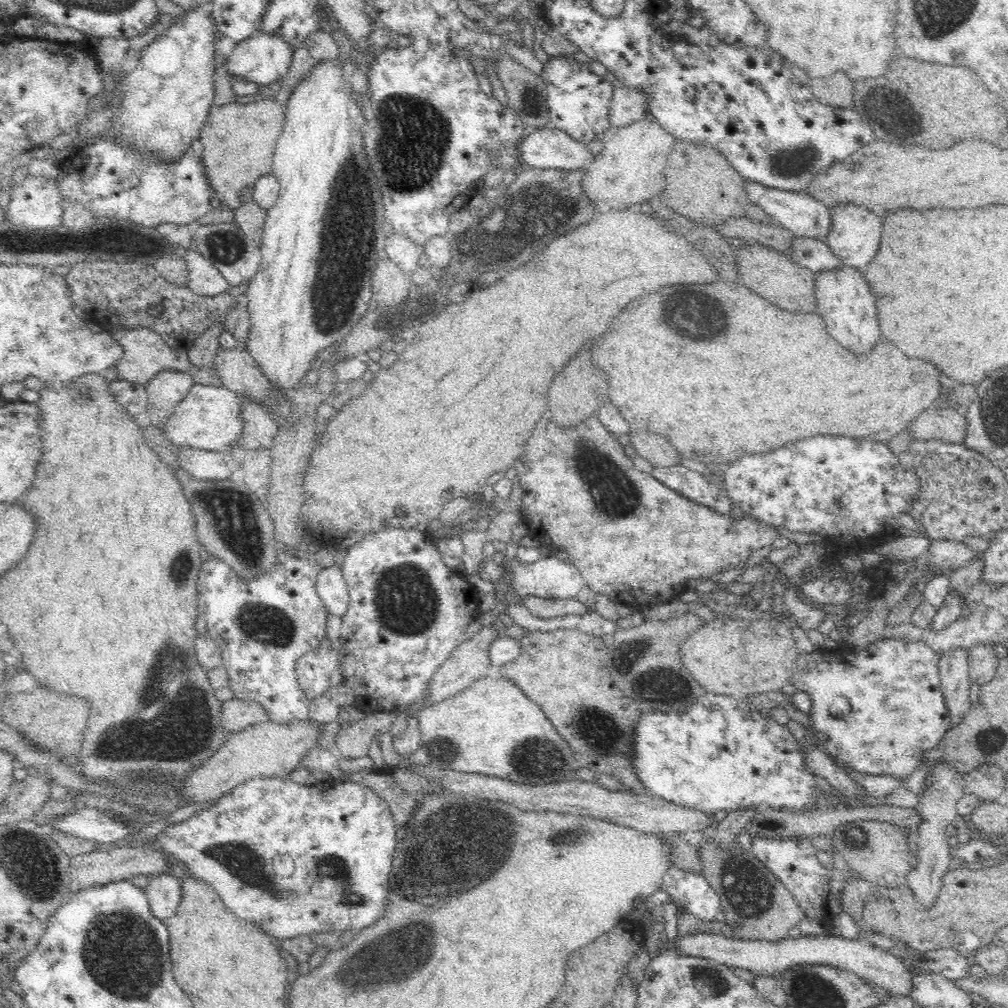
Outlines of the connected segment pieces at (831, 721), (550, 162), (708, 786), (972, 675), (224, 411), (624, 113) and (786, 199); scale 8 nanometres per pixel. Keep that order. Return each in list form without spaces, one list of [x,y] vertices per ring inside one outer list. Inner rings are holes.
[[[881,638],[854,654],[844,652],[844,656],[826,656],[810,648],[801,652],[789,682],[811,698],[810,715],[815,728],[814,736],[836,763],[862,774],[906,778],[921,766],[920,758],[924,752],[937,746],[955,724],[946,709],[941,691],[940,658],[922,640],[904,642],[895,638]],[[836,696],[844,696],[850,703],[852,711],[845,718],[836,719],[830,714],[830,705]]]
[[[551,127],[526,136],[519,144],[519,152],[522,162],[540,169],[589,169],[596,160],[586,144]]]
[[[708,694],[708,706],[700,706],[694,704],[692,708],[692,718],[690,714],[660,714],[660,712],[644,713],[642,712],[638,724],[634,726],[634,771],[638,775],[638,779],[642,781],[642,785],[646,788],[649,794],[660,797],[661,799],[672,801],[673,803],[685,806],[686,808],[695,808],[705,812],[706,814],[714,814],[715,812],[727,812],[738,810],[738,808],[757,807],[760,804],[768,804],[773,809],[788,809],[800,811],[804,806],[814,804],[816,800],[820,800],[820,788],[814,780],[814,773],[808,771],[806,763],[804,763],[804,755],[802,755],[801,746],[794,736],[788,731],[787,726],[780,726],[773,719],[764,718],[757,709],[751,707],[747,698],[733,697],[733,696],[720,696],[720,694]]]
[[[976,644],[969,649],[969,679],[978,686],[991,681],[998,668],[998,654],[993,644]]]
[[[193,384],[184,400],[174,408],[170,418],[161,425],[164,436],[179,447],[201,448],[222,451],[240,440],[242,421],[242,400],[239,395],[222,386]]]
[[[627,86],[614,89],[610,100],[610,125],[624,127],[634,124],[638,120],[649,120],[650,105],[642,88],[628,88]]]
[[[746,181],[744,189],[748,193],[750,206],[760,206],[764,212],[771,216],[773,222],[784,227],[784,230],[788,230],[790,236],[822,241],[825,241],[828,237],[831,228],[830,209],[823,202],[812,198],[809,194],[773,189],[752,181]]]

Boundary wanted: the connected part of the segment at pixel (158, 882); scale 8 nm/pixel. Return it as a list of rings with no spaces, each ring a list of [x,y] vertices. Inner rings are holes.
[[[165,872],[151,876],[143,888],[150,910],[156,918],[164,920],[174,916],[181,901],[181,879]]]

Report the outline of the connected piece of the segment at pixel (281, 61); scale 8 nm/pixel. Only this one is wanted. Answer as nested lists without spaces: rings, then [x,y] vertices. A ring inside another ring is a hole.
[[[260,30],[242,42],[238,42],[232,54],[227,58],[227,72],[230,76],[242,77],[257,85],[272,85],[285,78],[293,62],[295,50],[278,33],[266,33]]]

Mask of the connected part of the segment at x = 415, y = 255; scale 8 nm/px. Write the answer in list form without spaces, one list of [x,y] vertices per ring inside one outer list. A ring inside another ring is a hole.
[[[396,233],[389,234],[385,244],[384,252],[387,258],[393,260],[402,271],[411,276],[420,268],[419,256],[424,252],[424,246],[414,244],[408,238]]]

